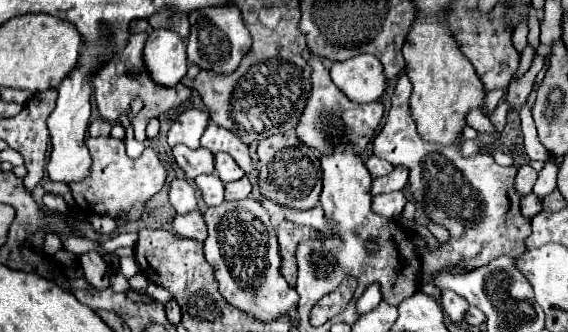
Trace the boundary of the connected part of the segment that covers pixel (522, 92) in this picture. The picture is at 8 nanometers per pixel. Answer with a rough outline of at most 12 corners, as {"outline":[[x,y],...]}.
{"outline":[[536,55],[530,69],[510,83],[506,101],[512,107],[528,99],[532,83],[542,67],[542,55]]}

